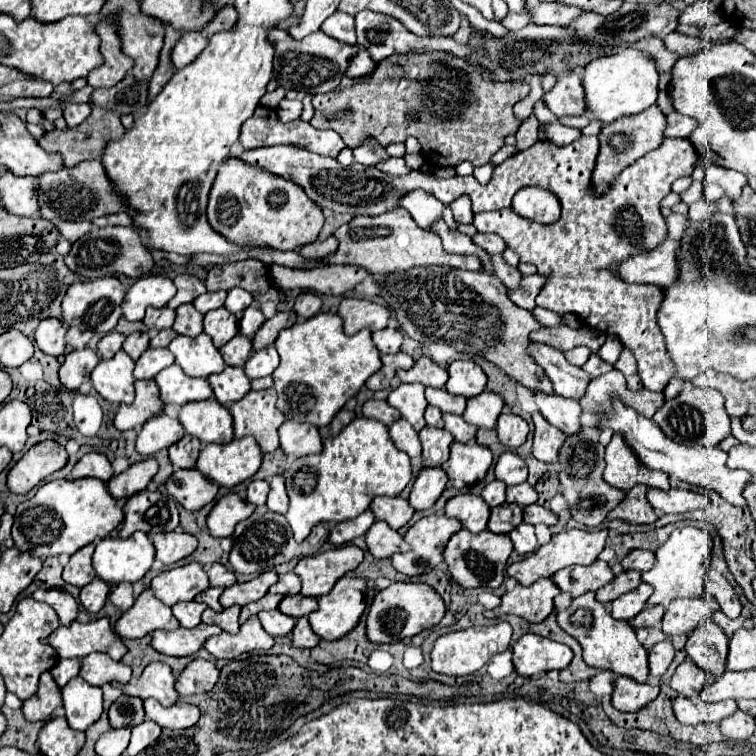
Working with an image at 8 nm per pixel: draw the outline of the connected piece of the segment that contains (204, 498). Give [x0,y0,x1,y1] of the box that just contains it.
[166,468,218,512]

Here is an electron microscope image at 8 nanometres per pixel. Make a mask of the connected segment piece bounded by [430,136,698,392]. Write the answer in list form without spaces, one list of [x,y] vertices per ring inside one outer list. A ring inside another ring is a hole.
[[[582,136],[580,140],[568,146],[556,146],[548,140],[538,140],[528,150],[516,152],[500,166],[496,166],[488,184],[480,184],[472,174],[470,176],[456,174],[452,178],[440,178],[434,174],[430,176],[430,180],[434,180],[434,184],[430,184],[430,194],[434,194],[444,204],[450,204],[456,198],[468,194],[472,198],[472,208],[476,212],[474,226],[478,228],[478,232],[494,232],[502,236],[508,248],[512,248],[520,256],[520,262],[532,262],[538,268],[538,274],[546,276],[546,284],[538,294],[536,304],[542,308],[554,310],[558,314],[574,312],[590,328],[616,336],[634,354],[644,388],[652,392],[664,392],[668,380],[674,376],[674,362],[670,360],[670,356],[666,356],[666,342],[664,342],[662,330],[658,328],[658,318],[656,318],[658,308],[662,306],[664,290],[654,284],[626,284],[626,280],[620,280],[616,276],[614,268],[618,268],[618,264],[622,264],[626,256],[634,256],[638,252],[650,252],[650,248],[656,248],[658,244],[662,244],[662,240],[666,240],[666,220],[660,214],[660,200],[666,194],[670,194],[670,186],[676,178],[692,174],[698,154],[694,152],[694,146],[688,140],[666,138],[656,150],[652,150],[650,154],[642,156],[640,160],[624,168],[622,174],[606,192],[606,196],[594,196],[586,188],[590,188],[590,176],[596,164],[598,150],[600,150],[600,142],[596,136]],[[524,186],[538,186],[554,192],[562,204],[560,220],[544,225],[530,222],[512,210],[498,210],[498,208],[510,208],[512,196]]]

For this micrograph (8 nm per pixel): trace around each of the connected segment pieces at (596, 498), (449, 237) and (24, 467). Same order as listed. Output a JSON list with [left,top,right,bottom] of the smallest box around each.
[[560,426,626,528],[430,220,494,274],[8,440,68,494]]

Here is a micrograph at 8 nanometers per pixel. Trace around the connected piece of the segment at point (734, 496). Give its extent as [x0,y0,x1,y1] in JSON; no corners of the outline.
[598,400,752,506]

